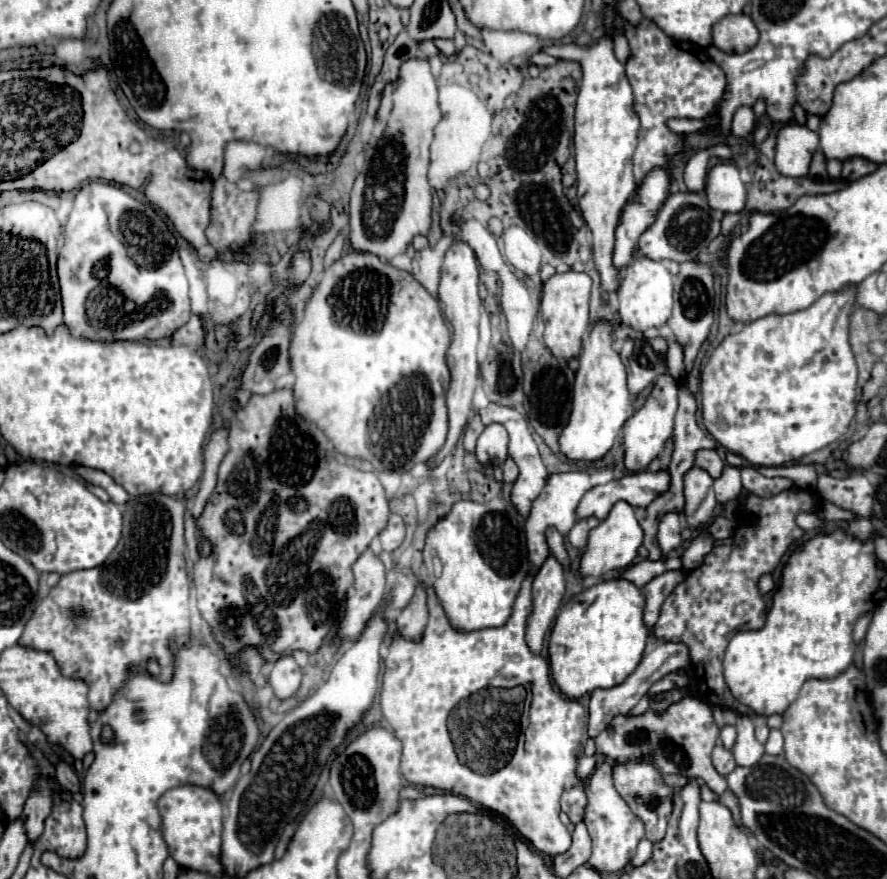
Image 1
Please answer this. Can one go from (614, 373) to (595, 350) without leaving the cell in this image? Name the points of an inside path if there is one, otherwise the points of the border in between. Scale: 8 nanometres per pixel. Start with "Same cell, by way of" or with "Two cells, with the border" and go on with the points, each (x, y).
Same cell, by way of (613, 359)

